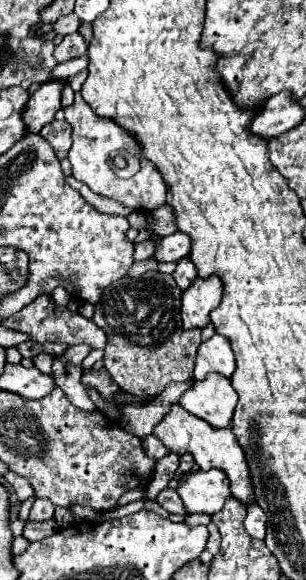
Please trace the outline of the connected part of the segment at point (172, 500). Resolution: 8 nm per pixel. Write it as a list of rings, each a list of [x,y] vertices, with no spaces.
[[[165,488],[159,496],[157,496],[157,502],[169,512],[169,514],[179,514],[179,516],[187,516],[189,512],[185,510],[183,502],[181,502],[181,496],[177,494],[177,490],[173,488]]]

